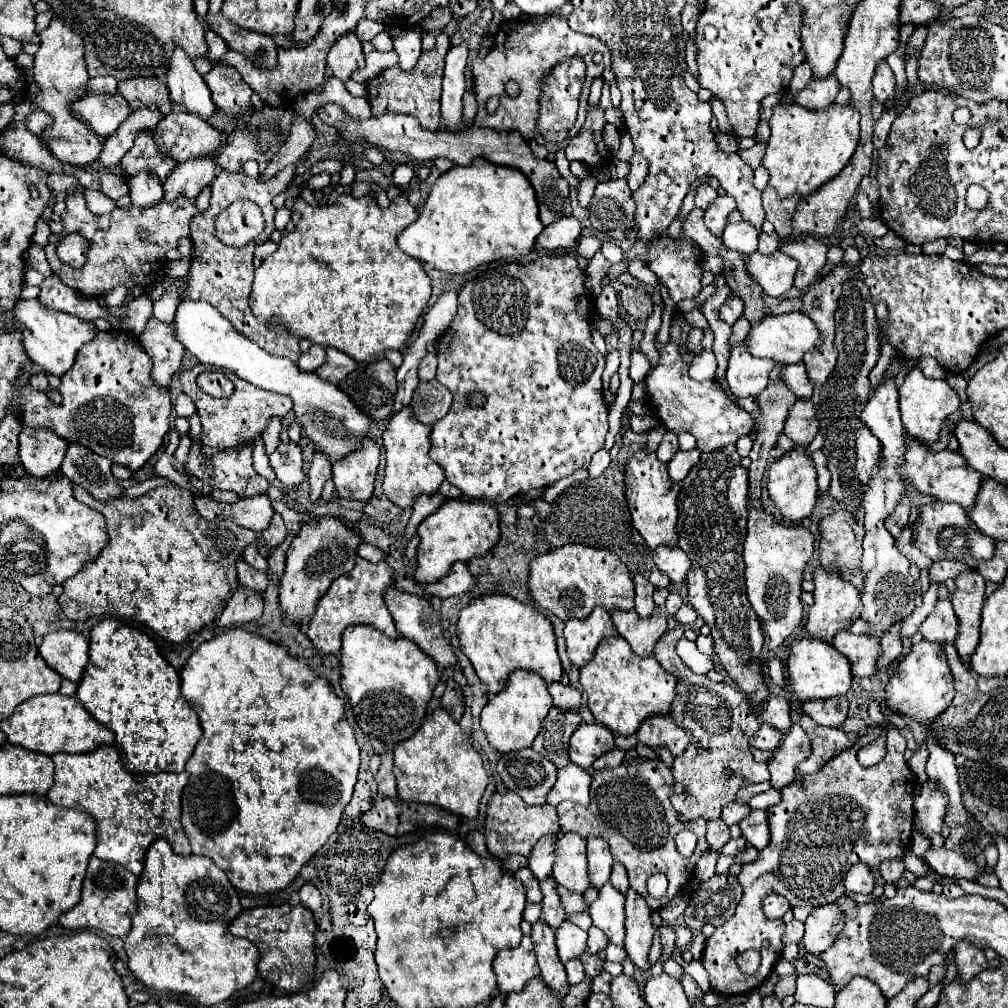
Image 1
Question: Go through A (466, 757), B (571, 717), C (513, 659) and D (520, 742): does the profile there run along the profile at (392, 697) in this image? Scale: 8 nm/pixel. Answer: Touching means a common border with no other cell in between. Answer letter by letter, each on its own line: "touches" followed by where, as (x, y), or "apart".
A: touches (410, 736)
B: apart
C: apart
D: apart

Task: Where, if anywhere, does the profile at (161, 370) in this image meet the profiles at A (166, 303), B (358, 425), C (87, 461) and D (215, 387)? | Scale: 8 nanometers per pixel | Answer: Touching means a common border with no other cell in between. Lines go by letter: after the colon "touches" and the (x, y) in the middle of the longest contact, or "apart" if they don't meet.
A: touches (161, 320)
B: touches (177, 338)
C: apart
D: apart

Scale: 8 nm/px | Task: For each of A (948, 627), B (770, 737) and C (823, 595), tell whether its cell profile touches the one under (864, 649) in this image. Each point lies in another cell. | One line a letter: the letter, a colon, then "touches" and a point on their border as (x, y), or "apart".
A: apart
B: apart
C: touches (838, 632)

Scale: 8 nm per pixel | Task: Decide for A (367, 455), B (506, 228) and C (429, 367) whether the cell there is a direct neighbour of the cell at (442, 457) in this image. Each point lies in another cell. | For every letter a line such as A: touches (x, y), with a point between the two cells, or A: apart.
A: apart
B: touches (512, 261)
C: touches (437, 365)

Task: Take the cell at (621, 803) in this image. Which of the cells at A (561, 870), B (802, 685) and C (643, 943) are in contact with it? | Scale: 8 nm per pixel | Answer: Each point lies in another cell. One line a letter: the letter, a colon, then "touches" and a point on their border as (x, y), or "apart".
A: touches (576, 833)
B: apart
C: touches (643, 897)

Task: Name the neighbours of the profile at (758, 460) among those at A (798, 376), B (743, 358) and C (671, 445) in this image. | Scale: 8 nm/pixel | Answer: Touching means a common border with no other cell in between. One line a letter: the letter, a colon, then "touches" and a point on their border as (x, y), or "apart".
A: touches (787, 386)
B: touches (765, 388)
C: apart

